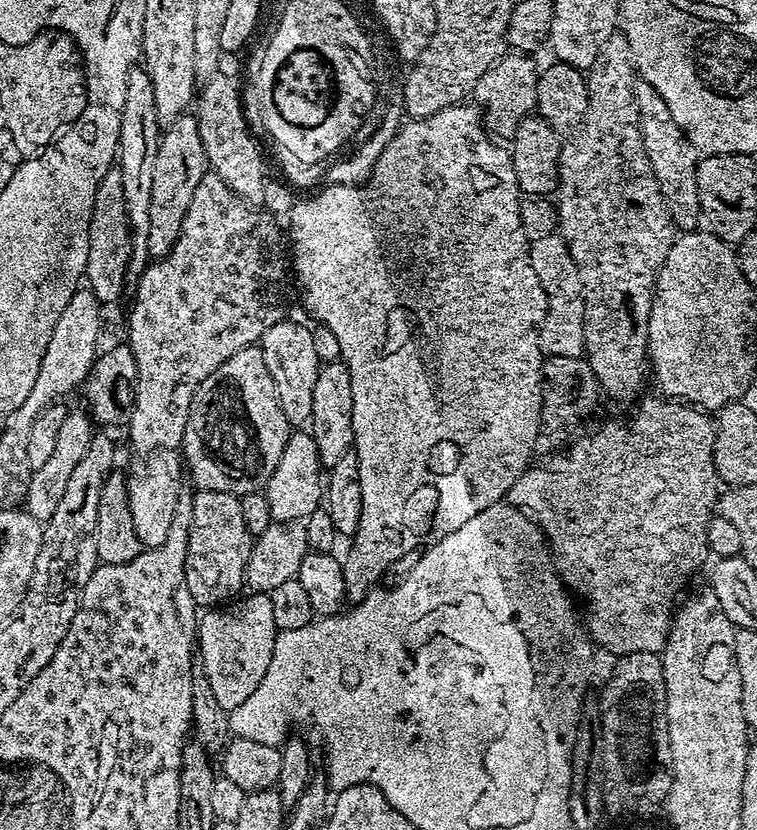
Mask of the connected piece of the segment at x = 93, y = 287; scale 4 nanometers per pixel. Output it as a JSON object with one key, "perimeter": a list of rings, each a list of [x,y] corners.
{"perimeter":[[[116,166],[100,180],[98,190],[94,194],[94,206],[88,223],[88,253],[84,275],[86,286],[98,298],[101,305],[112,304],[126,292],[124,275],[128,253],[131,250],[131,230],[127,222],[125,203],[122,196],[122,182]]]}

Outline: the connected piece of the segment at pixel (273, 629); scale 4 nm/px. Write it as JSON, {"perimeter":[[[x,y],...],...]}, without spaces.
{"perimeter":[[[248,594],[245,600],[239,600],[219,610],[205,611],[198,620],[199,663],[204,666],[206,678],[210,678],[218,706],[229,710],[242,706],[242,702],[258,690],[258,682],[262,682],[262,674],[266,674],[266,666],[270,666],[278,631],[271,595]]]}

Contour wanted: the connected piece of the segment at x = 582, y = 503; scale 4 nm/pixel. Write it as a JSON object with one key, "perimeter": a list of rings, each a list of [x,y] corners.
{"perimeter":[[[645,395],[639,401],[635,409],[637,412],[633,414],[629,424],[623,424],[620,420],[608,420],[601,428],[596,428],[593,432],[585,431],[568,445],[566,451],[561,450],[541,459],[544,460],[541,464],[533,463],[525,468],[523,474],[514,482],[514,486],[510,486],[506,497],[507,503],[527,512],[540,525],[561,580],[577,597],[580,595],[588,603],[586,631],[589,637],[599,647],[601,644],[606,651],[616,652],[617,657],[631,652],[663,653],[664,645],[668,642],[668,632],[672,628],[672,617],[678,607],[676,595],[687,586],[688,579],[703,566],[704,559],[709,559],[707,526],[718,504],[718,481],[714,466],[716,426],[713,417],[707,411],[687,402],[677,402],[671,398],[661,398],[659,395],[647,396]]]}

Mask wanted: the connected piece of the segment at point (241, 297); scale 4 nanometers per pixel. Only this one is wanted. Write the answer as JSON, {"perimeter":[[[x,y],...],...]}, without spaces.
{"perimeter":[[[206,172],[194,192],[194,197],[190,200],[190,207],[186,212],[186,218],[183,219],[178,242],[174,244],[168,255],[149,263],[134,289],[134,304],[128,318],[128,337],[126,338],[137,366],[136,381],[133,386],[133,403],[130,408],[132,412],[128,420],[128,436],[132,439],[132,448],[136,452],[156,452],[159,448],[179,449],[183,445],[190,402],[193,401],[193,394],[198,385],[209,377],[226,358],[230,358],[231,354],[237,353],[239,349],[255,345],[266,330],[284,320],[289,313],[287,310],[292,282],[284,232],[281,225],[279,228],[277,222],[268,213],[254,208],[256,207],[230,190],[215,172]]]}

